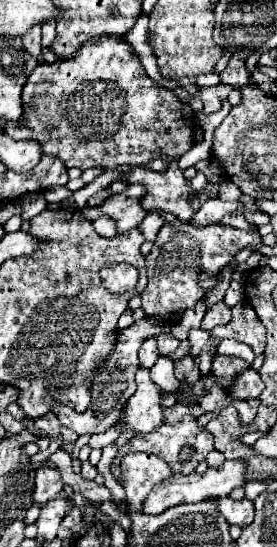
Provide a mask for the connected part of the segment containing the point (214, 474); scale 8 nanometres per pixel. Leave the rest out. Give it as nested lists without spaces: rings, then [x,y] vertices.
[[[226,460],[222,466],[218,468],[208,468],[204,474],[190,474],[190,476],[182,476],[182,474],[174,474],[172,478],[164,480],[162,484],[158,484],[150,496],[144,500],[144,512],[150,514],[160,514],[170,506],[176,504],[186,504],[186,502],[200,502],[206,498],[218,498],[218,496],[228,496],[234,488],[240,488],[246,480],[246,460]]]

